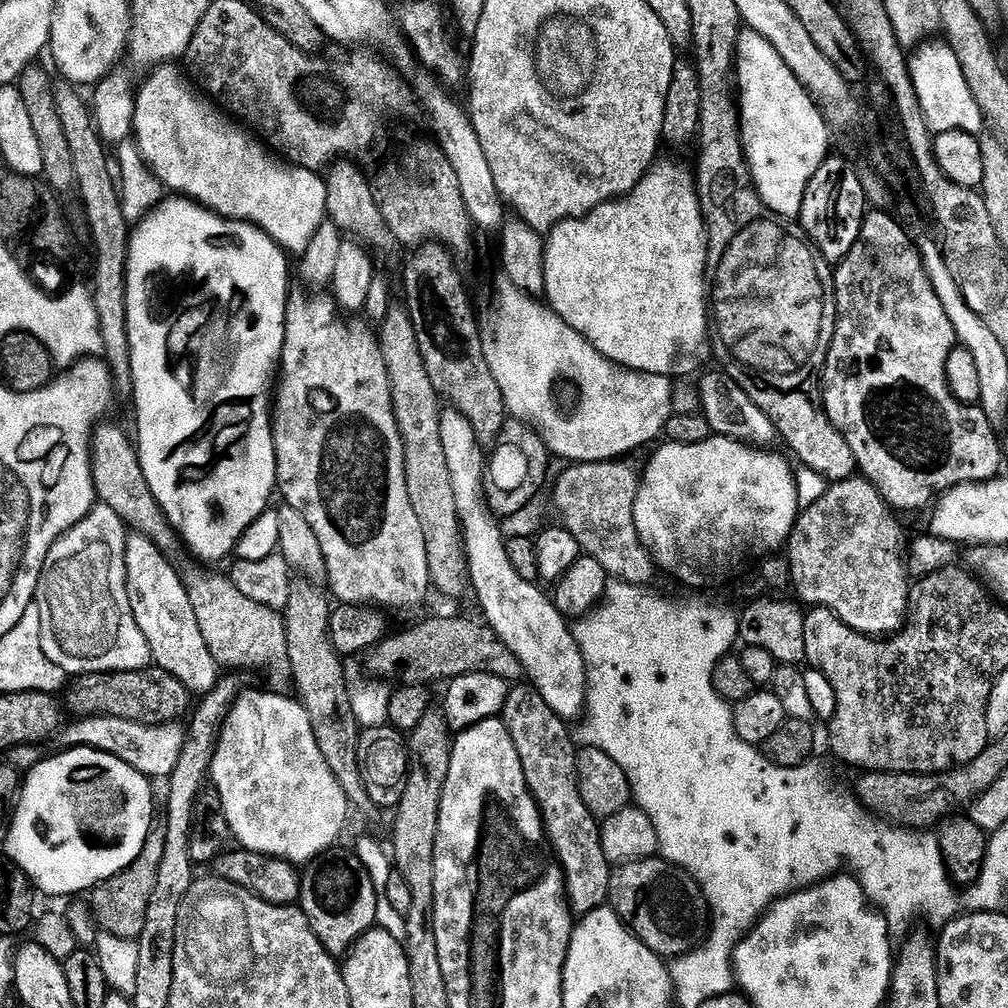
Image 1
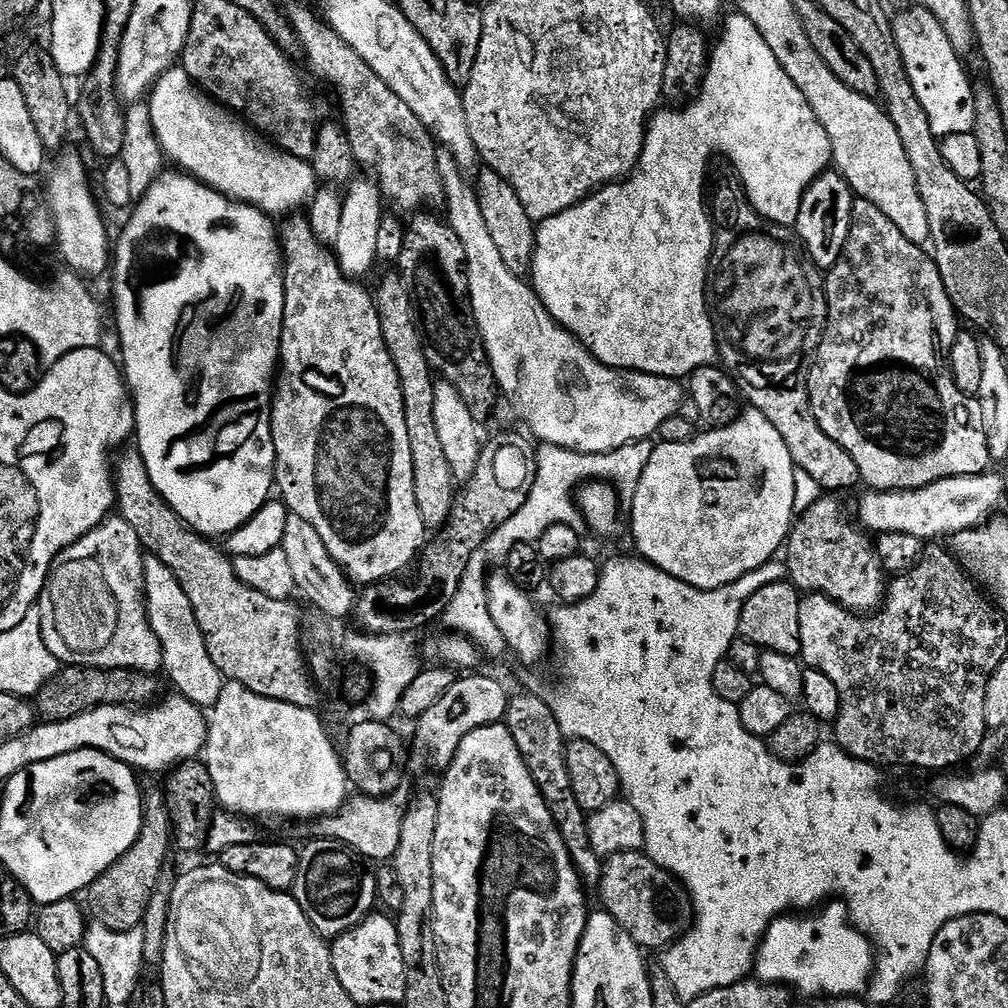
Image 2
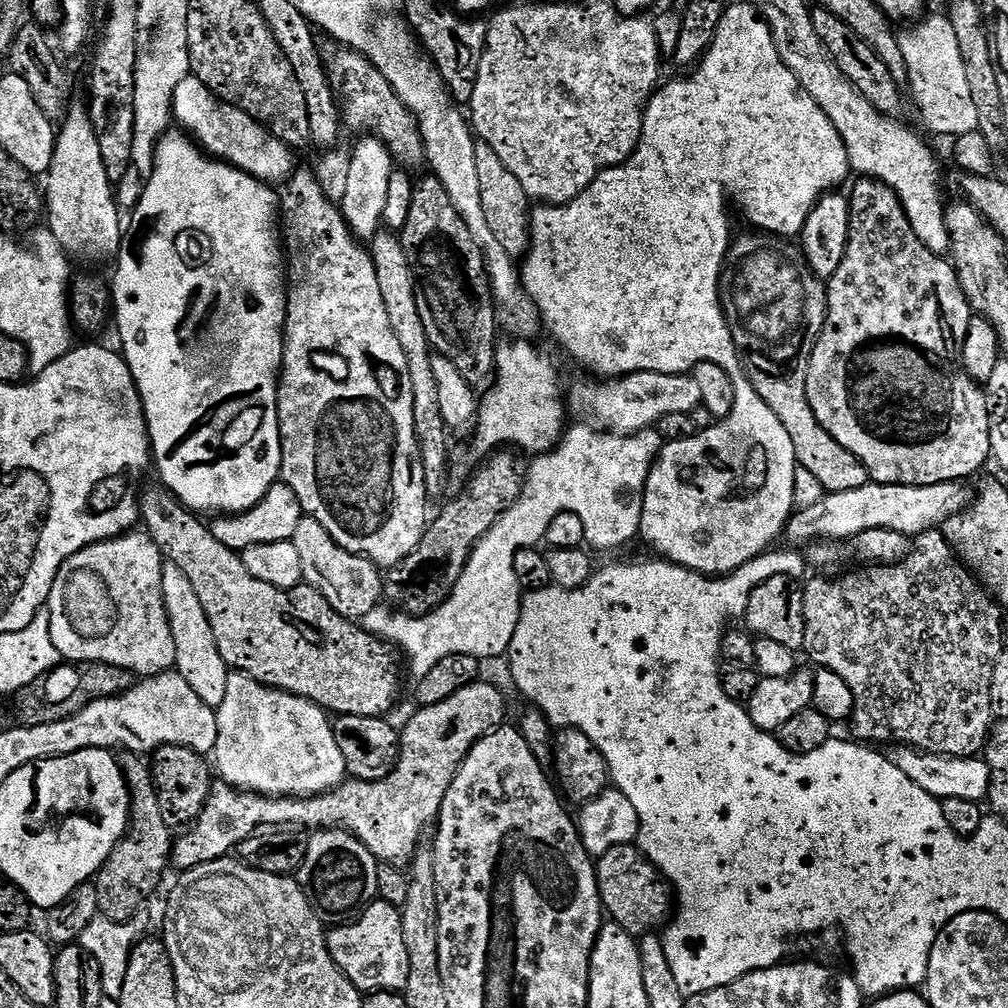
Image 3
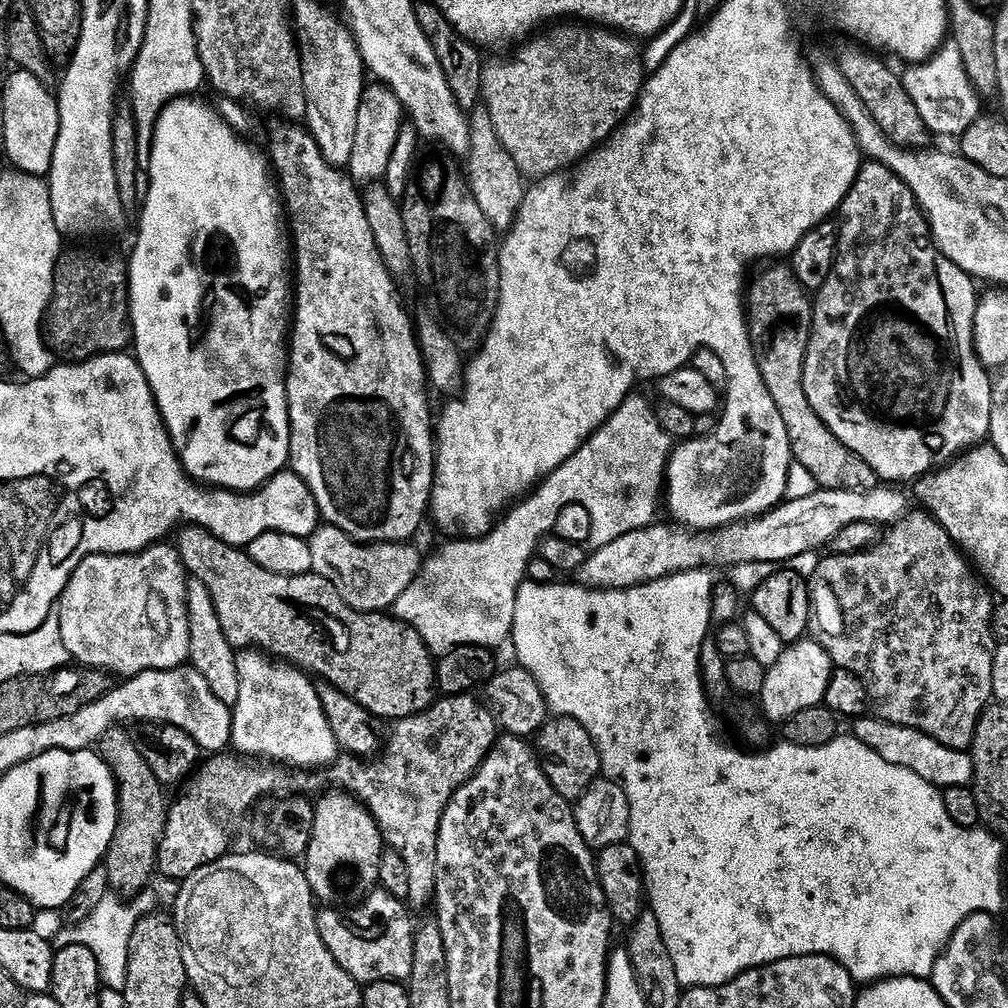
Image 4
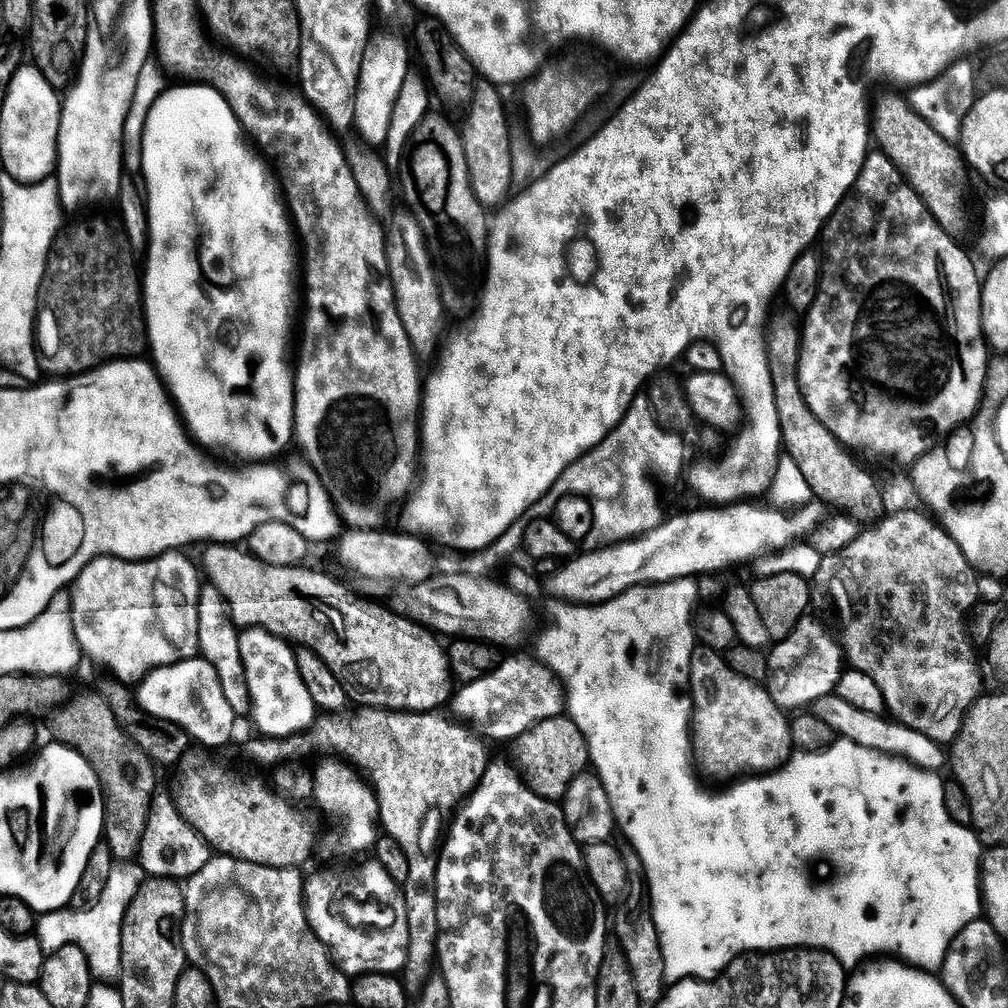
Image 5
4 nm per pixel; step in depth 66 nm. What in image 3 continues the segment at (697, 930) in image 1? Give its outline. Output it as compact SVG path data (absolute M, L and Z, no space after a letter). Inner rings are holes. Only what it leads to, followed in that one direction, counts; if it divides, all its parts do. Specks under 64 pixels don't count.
M635 843L606 850L606 854L595 861L595 865L600 901L604 903L605 913L611 923L622 926L633 938L641 938L659 929L673 915L674 893L668 881Z

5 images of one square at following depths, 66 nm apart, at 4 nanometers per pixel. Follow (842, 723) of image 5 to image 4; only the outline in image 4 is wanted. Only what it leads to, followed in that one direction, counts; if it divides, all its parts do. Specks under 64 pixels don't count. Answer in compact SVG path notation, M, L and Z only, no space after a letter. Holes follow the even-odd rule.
M860 718L855 721L854 735L861 740L878 758L886 758L894 766L902 766L918 778L933 784L936 788L945 790L948 788L967 788L974 780L974 762L967 751L959 748L951 748L918 730L910 730L906 726L891 724L879 718Z

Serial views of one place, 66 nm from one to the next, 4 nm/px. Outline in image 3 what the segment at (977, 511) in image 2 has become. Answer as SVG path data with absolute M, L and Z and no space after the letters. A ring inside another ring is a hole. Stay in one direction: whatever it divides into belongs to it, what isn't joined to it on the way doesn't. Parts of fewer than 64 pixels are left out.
M955 481L928 487L870 482L866 486L858 486L858 490L834 492L825 495L816 504L797 511L786 524L786 536L807 545L809 541L848 542L863 531L879 528L905 534L931 531L949 516L968 506L970 494L962 487L964 486L961 483Z

